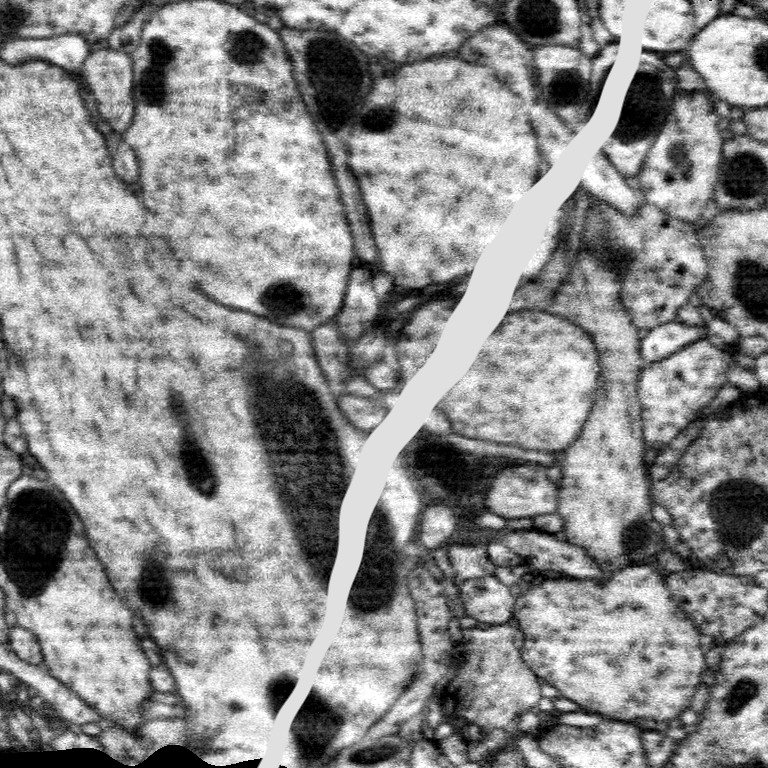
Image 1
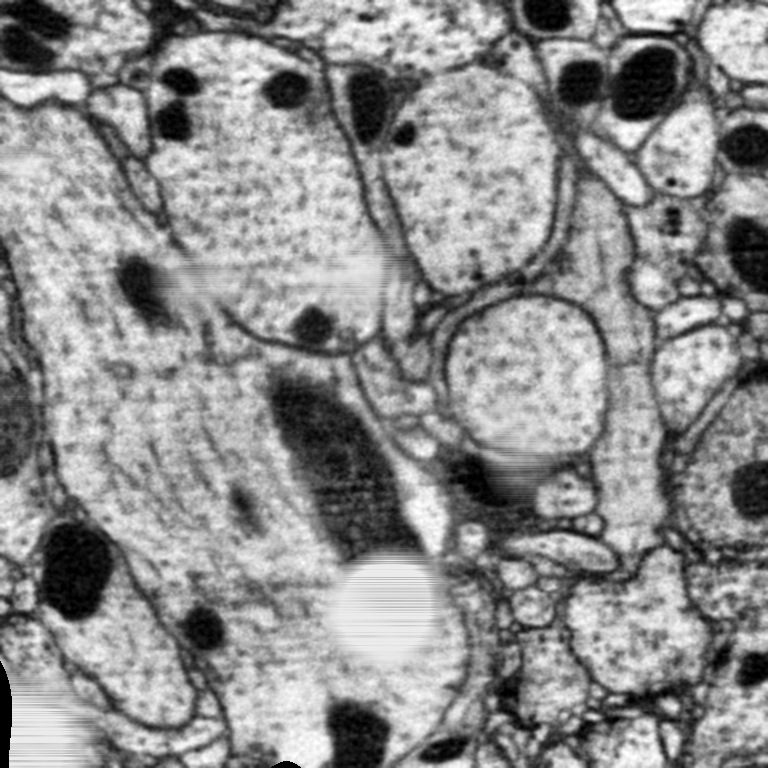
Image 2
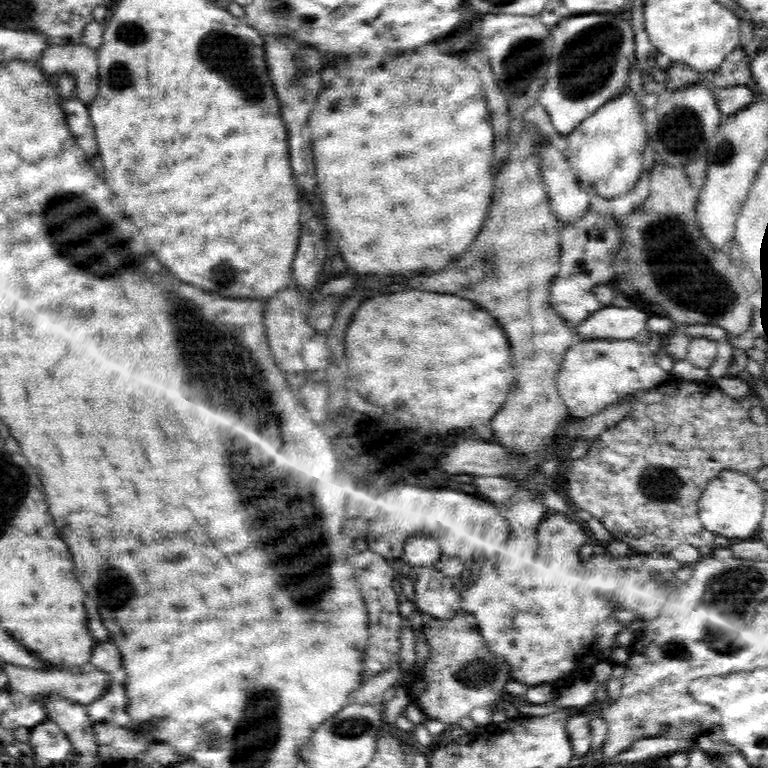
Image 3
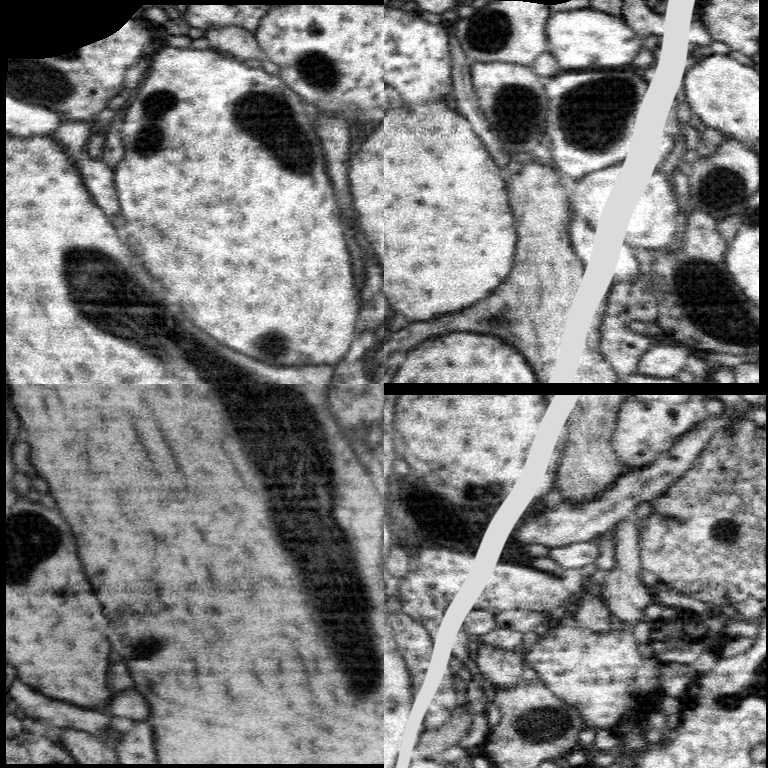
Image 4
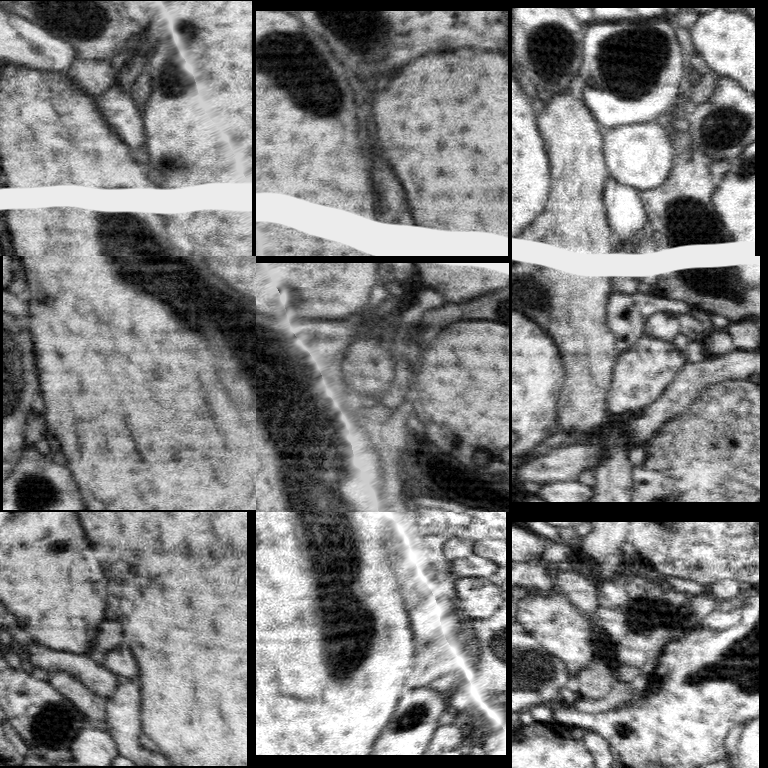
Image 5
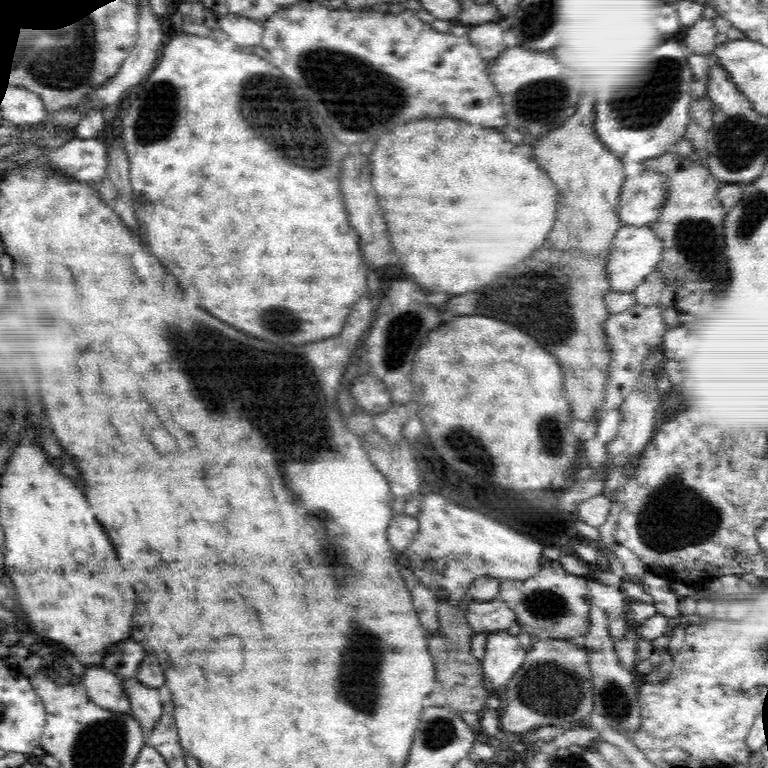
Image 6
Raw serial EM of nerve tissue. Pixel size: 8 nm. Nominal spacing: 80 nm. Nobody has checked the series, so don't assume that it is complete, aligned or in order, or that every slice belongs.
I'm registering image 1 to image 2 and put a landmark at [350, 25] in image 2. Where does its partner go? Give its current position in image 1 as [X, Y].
[317, 2]

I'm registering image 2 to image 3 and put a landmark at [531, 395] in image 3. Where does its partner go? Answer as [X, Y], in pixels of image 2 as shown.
[628, 412]

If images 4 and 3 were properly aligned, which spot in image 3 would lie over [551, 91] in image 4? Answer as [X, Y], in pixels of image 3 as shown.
[552, 39]

